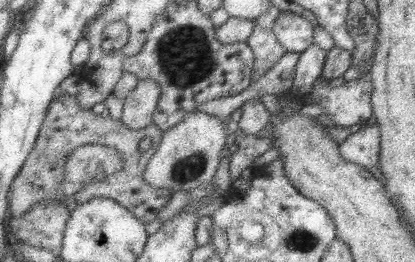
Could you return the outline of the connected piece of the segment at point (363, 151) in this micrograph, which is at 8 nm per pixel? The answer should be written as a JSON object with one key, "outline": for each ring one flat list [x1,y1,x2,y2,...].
{"outline":[[376,124,358,128,338,145,340,156,349,163,365,168,374,178,383,181,379,169,379,128]]}

